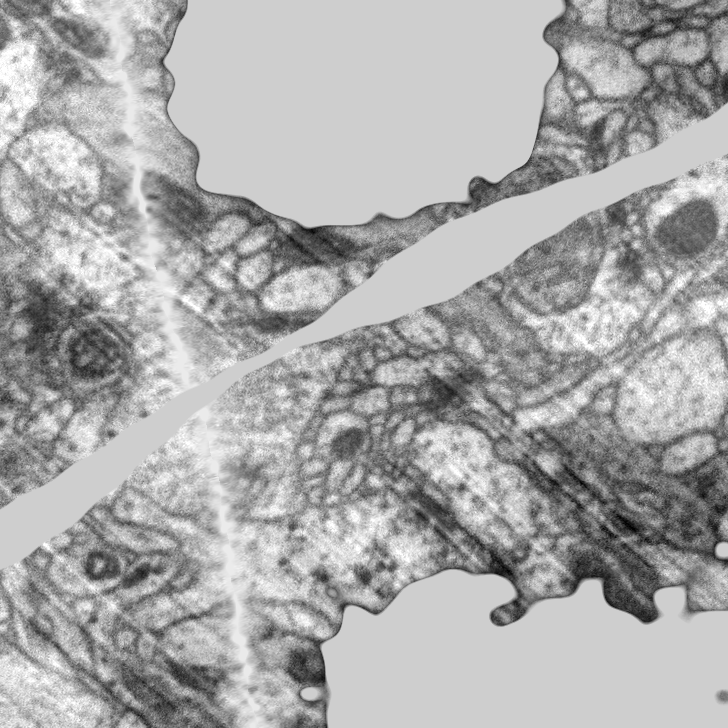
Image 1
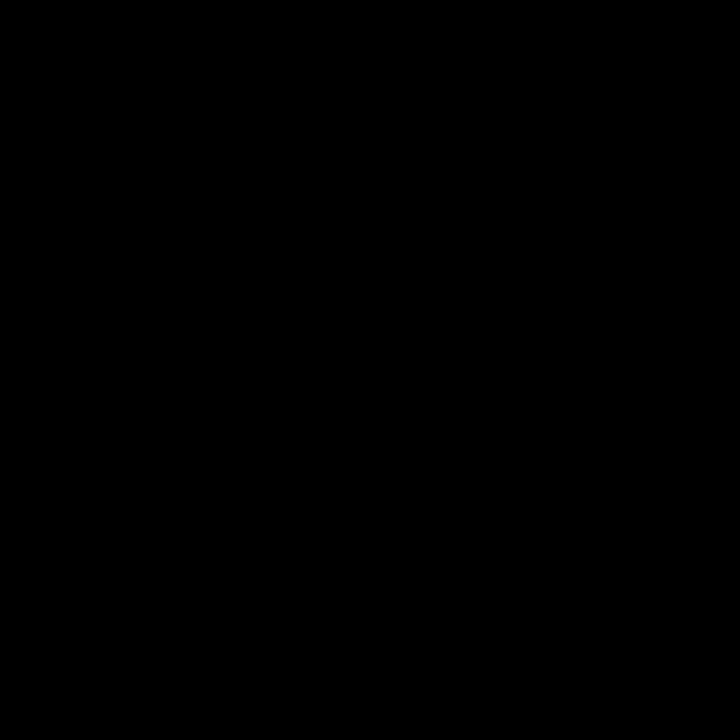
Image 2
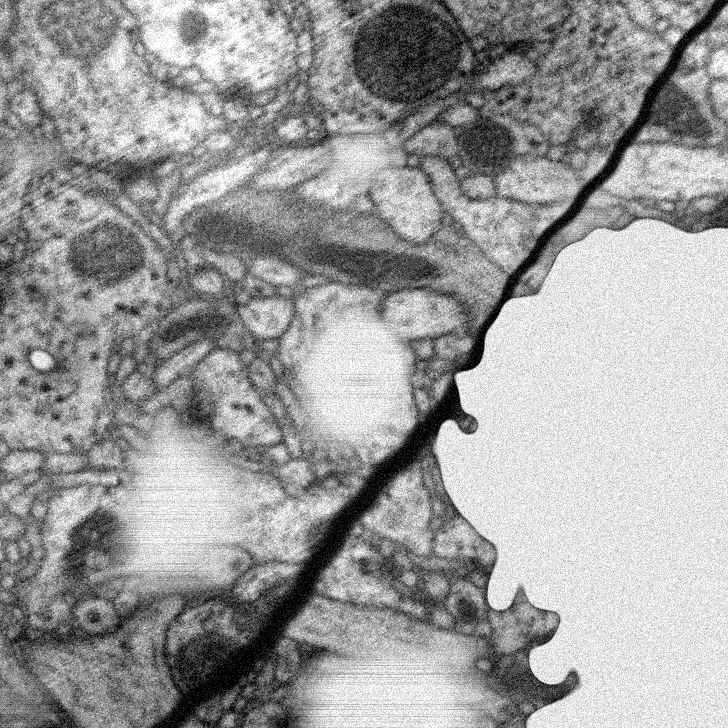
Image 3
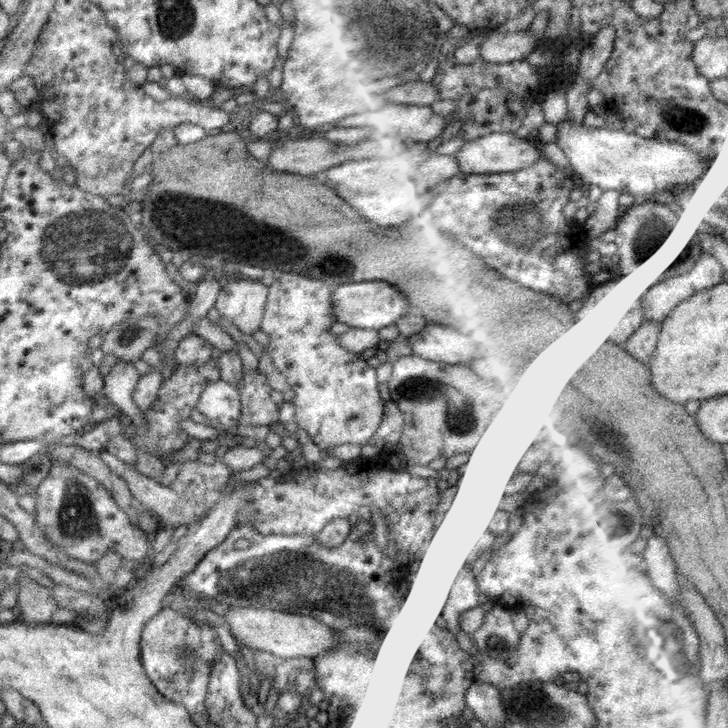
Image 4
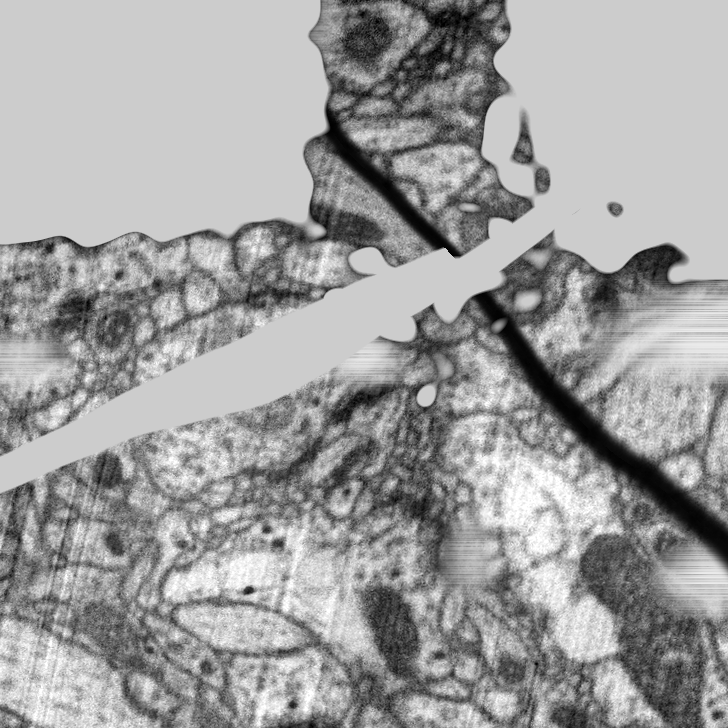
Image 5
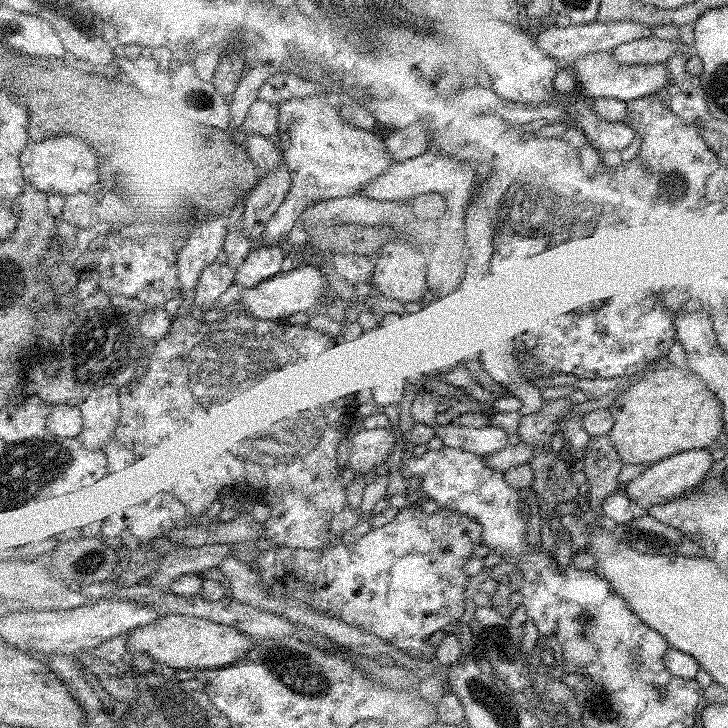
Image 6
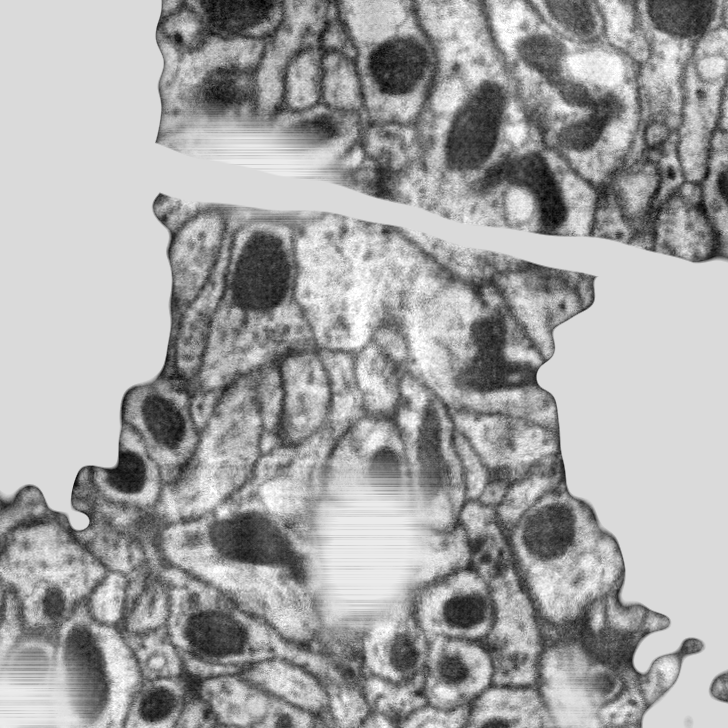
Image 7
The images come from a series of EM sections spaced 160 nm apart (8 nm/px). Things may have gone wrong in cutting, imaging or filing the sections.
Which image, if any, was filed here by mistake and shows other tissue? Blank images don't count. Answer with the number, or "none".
7

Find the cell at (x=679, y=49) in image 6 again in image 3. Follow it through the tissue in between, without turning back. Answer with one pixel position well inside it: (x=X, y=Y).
(x=724, y=63)

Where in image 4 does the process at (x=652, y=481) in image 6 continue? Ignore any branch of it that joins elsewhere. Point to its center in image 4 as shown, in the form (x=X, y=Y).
(x=721, y=420)

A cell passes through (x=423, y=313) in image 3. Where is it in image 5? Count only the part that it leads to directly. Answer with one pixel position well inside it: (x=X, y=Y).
(x=336, y=265)

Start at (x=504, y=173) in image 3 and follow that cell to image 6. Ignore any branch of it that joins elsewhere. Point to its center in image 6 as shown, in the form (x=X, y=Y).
(x=429, y=173)

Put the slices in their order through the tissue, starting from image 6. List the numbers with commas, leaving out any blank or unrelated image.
6, 1, 5, 4, 3

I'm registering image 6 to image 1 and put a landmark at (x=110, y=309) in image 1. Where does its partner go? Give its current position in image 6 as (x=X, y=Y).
(x=120, y=302)

